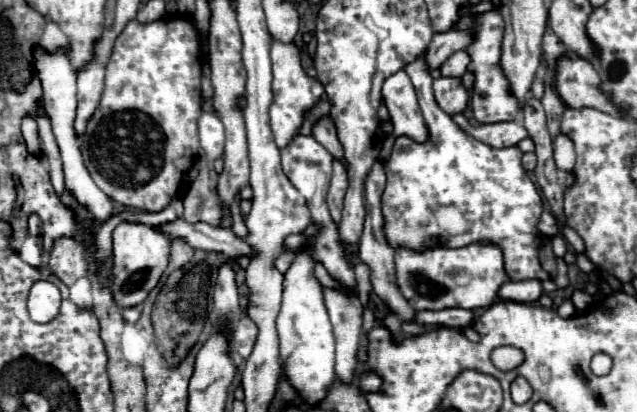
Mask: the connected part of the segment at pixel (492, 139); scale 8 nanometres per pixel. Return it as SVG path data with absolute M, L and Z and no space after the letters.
M453 115L455 123L467 131L469 135L473 135L477 141L483 141L491 147L515 147L523 137L527 137L527 129L517 123L517 121L507 121L507 123L491 123L491 125L479 125L479 127L471 127L467 123L467 119L463 119L461 115Z

